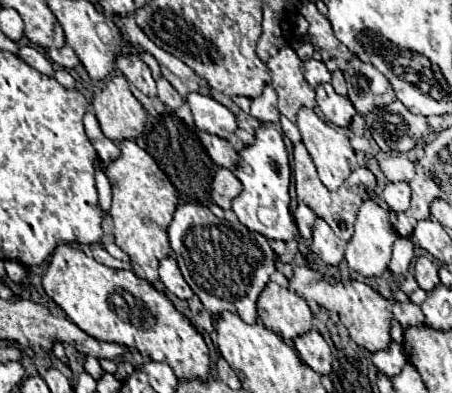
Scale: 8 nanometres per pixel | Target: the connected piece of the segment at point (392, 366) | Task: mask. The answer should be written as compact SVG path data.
M391 343L387 349L373 353L373 365L377 367L379 373L395 377L401 373L401 369L405 367L407 359L403 353L403 347L397 343Z

